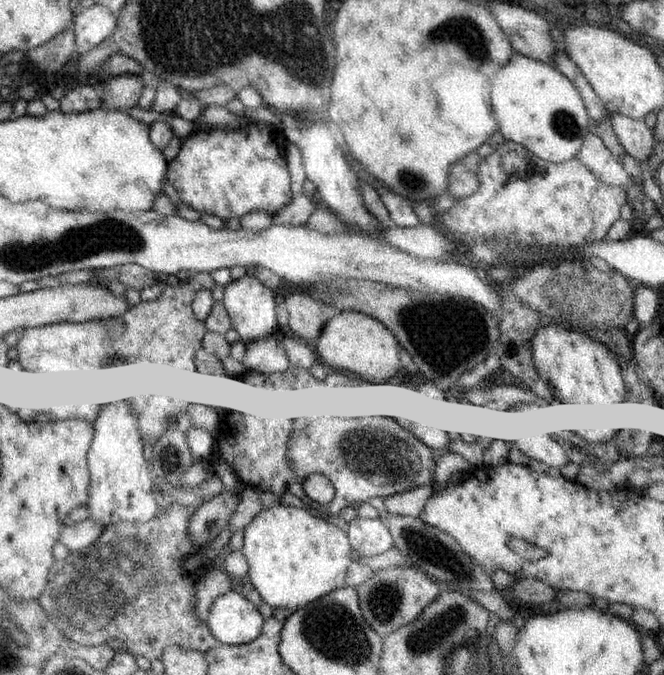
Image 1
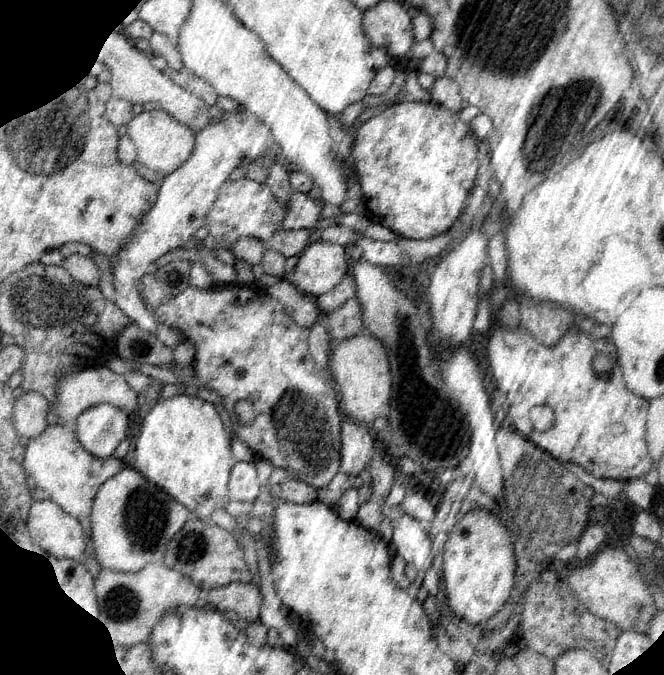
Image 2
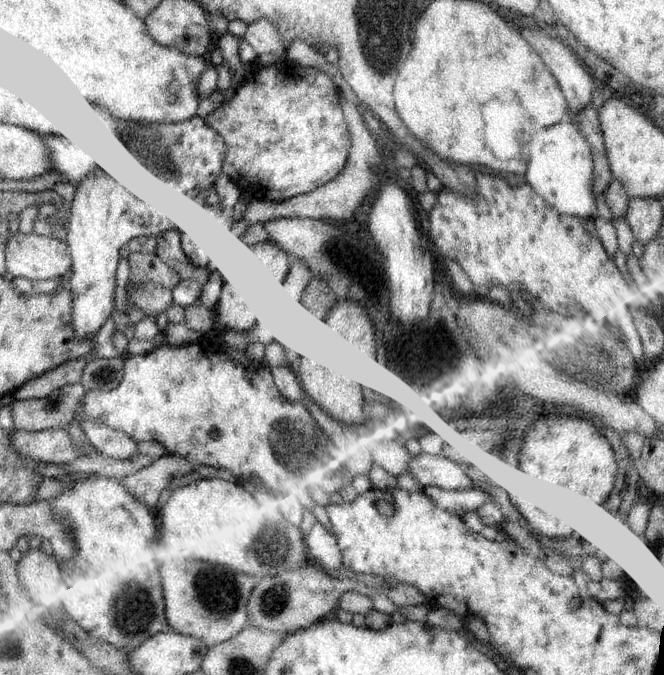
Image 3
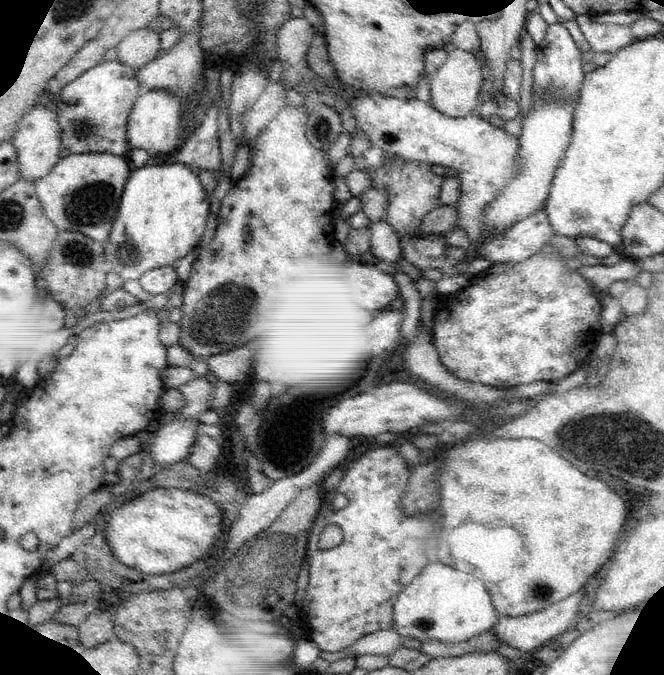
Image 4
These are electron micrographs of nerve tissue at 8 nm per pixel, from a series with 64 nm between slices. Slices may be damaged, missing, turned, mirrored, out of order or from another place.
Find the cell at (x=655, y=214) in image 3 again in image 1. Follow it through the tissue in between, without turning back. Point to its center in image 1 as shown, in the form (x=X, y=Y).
(x=636, y=138)

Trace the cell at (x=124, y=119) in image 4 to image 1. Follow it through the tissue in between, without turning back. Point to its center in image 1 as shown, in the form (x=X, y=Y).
(x=232, y=670)

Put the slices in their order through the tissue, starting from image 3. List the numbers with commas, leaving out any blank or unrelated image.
3, 4, 2, 1

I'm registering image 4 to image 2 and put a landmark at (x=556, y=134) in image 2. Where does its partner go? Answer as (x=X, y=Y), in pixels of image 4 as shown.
(x=599, y=444)

